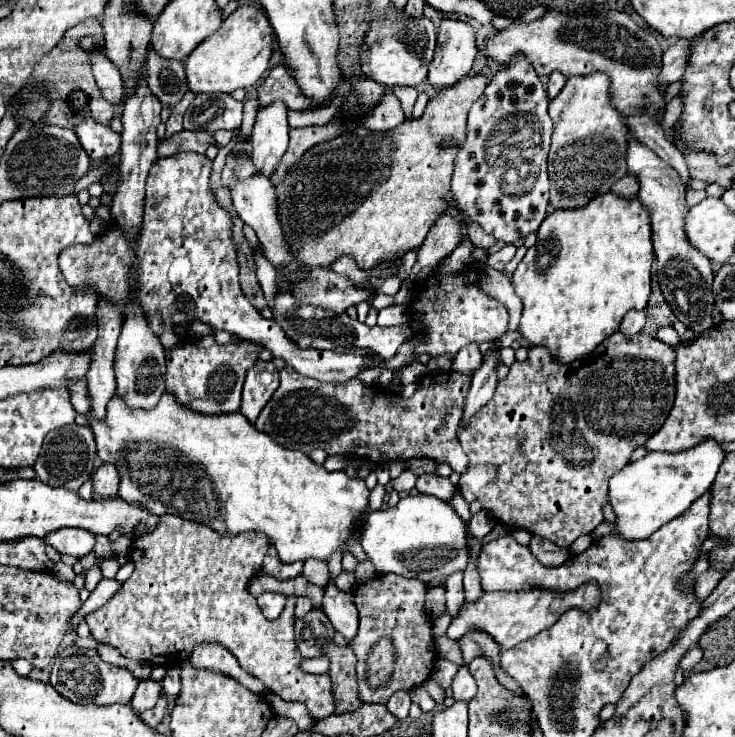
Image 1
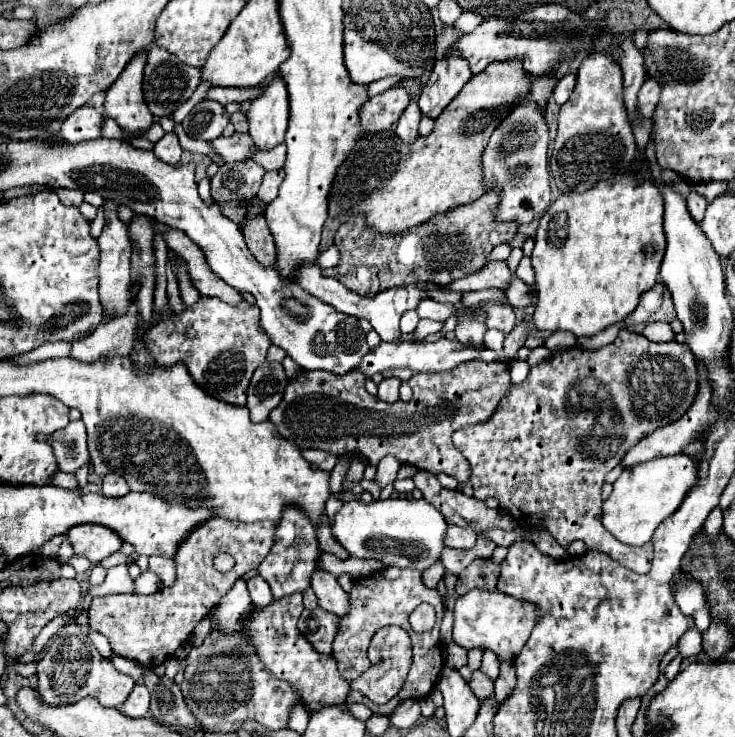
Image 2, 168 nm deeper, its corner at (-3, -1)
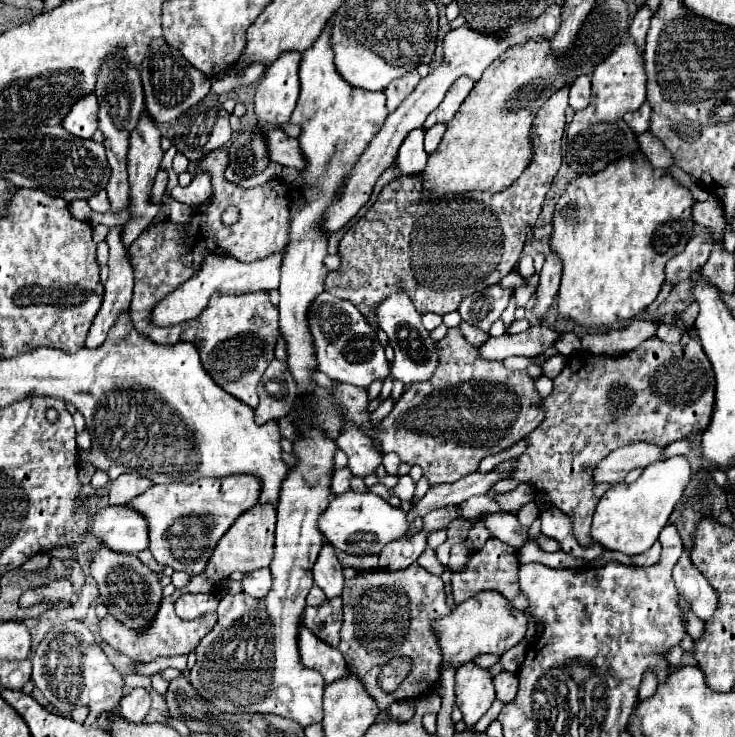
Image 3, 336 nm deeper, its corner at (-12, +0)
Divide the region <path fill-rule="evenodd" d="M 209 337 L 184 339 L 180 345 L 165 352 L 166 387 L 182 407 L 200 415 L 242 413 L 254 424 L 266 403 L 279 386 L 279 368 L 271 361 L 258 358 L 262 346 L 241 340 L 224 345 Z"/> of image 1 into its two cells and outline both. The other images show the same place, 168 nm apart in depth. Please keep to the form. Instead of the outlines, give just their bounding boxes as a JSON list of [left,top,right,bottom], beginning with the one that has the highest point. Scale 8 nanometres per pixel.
[[165,337,262,415],[239,360,279,424]]

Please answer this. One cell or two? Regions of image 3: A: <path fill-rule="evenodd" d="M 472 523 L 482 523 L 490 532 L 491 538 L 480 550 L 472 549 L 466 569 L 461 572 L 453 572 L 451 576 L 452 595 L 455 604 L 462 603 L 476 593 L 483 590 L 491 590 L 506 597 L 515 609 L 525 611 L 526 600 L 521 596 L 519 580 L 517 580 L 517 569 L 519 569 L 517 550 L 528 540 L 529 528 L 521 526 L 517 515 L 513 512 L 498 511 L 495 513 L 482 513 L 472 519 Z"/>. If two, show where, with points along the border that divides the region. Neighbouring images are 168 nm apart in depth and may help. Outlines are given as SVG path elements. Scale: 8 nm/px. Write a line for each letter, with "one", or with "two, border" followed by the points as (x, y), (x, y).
A: two, border (491, 538), (495, 537), (516, 550)

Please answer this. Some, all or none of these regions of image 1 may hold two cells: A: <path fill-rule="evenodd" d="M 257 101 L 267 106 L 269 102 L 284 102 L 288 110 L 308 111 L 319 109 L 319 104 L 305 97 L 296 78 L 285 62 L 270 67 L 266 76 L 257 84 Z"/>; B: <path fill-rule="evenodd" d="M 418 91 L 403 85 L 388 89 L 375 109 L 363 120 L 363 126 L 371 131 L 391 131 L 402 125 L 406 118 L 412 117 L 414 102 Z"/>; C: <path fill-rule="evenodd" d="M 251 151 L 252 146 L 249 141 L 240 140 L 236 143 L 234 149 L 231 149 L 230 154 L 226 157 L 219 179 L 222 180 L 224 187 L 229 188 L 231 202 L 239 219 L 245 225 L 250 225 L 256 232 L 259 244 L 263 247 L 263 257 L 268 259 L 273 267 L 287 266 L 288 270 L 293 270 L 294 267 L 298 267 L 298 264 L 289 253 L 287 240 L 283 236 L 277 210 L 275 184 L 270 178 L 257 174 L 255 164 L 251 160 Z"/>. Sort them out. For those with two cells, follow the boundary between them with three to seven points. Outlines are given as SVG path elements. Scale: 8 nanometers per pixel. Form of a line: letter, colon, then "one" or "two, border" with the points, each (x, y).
A: one
B: two, border (391, 89), (399, 100), (402, 112), (407, 117)
C: two, border (257, 174), (248, 176), (245, 179), (236, 180), (229, 188)

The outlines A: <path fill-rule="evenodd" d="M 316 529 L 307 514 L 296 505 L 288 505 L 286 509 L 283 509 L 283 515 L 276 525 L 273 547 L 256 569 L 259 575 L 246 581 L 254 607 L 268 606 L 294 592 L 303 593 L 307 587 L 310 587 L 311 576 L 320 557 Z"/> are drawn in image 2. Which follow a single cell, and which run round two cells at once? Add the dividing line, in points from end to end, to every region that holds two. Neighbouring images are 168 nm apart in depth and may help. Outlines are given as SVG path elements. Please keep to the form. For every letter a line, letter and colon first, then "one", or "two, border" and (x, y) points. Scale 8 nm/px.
A: two, border (257, 575), (269, 587), (273, 601)

